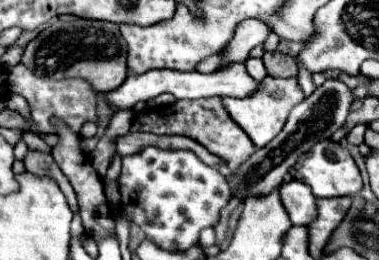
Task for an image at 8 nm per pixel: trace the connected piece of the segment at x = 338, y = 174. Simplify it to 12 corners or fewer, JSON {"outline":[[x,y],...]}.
{"outline":[[319,141],[299,157],[295,179],[313,195],[351,197],[361,173],[343,145]]}

